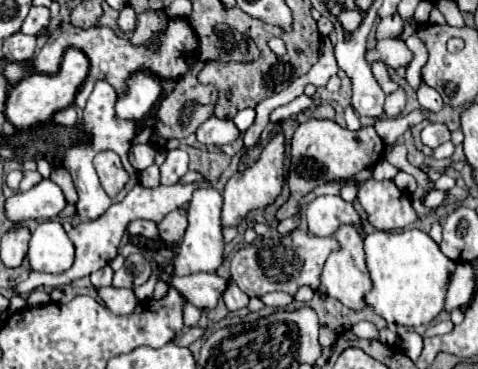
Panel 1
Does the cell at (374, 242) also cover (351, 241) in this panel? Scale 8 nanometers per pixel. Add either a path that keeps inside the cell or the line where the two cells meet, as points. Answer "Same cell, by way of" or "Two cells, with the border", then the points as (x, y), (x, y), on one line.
Two cells, with the border (364, 235), (363, 249), (365, 250), (365, 261), (368, 267), (370, 278), (372, 279), (372, 289), (369, 289), (369, 292), (365, 293), (364, 297)

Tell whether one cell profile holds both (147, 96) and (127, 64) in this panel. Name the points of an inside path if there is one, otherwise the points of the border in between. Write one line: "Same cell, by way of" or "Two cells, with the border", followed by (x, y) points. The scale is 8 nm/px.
Two cells, with the border (117, 97), (122, 97), (126, 95), (128, 78), (132, 76), (134, 72), (147, 72), (149, 75), (155, 76), (157, 79), (159, 79)

